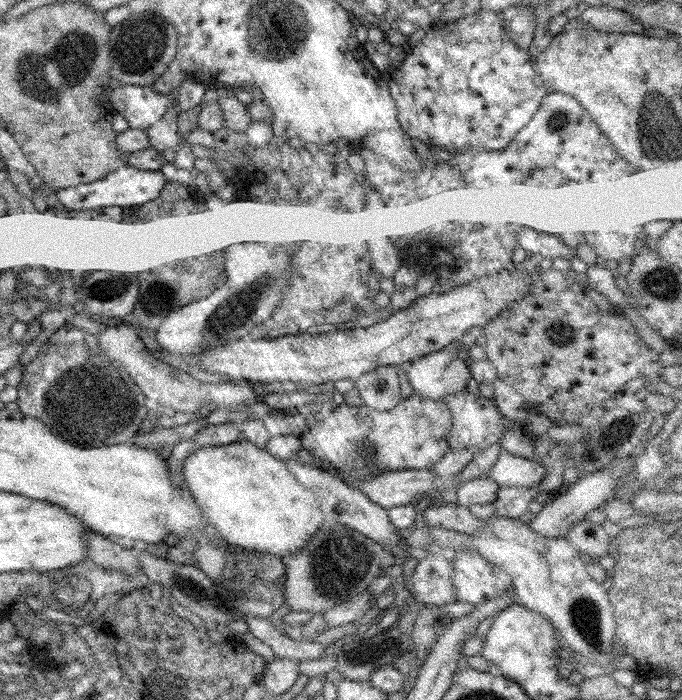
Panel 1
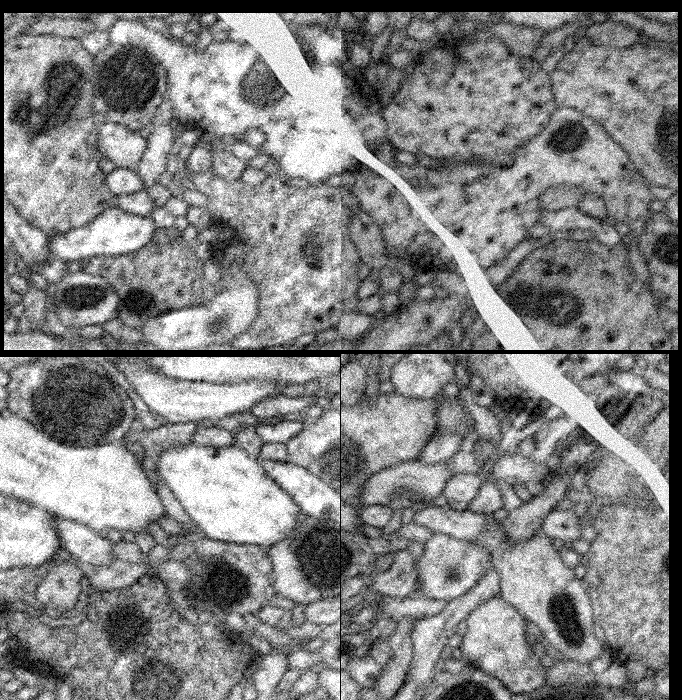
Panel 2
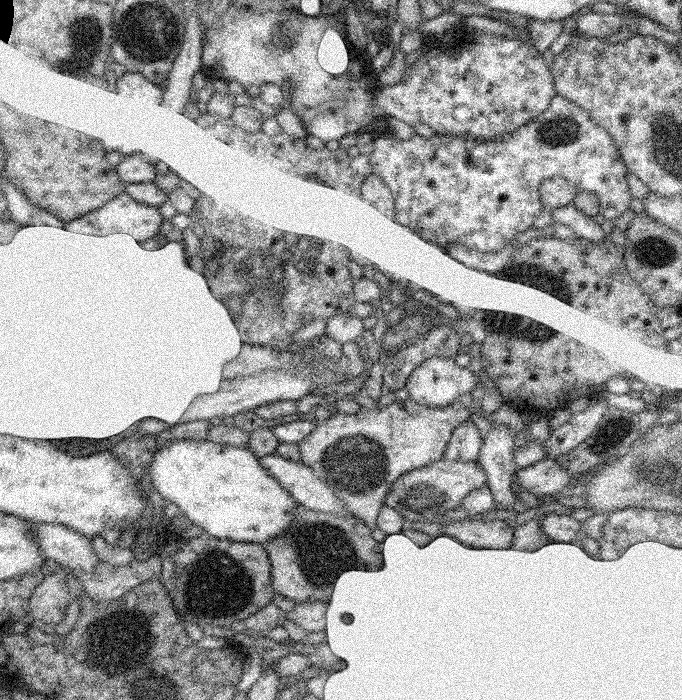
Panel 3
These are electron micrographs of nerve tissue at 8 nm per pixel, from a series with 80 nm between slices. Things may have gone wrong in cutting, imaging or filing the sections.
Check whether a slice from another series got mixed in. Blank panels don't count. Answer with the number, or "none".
none

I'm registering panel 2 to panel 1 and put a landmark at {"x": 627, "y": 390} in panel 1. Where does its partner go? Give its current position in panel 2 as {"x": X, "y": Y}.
{"x": 623, "y": 366}

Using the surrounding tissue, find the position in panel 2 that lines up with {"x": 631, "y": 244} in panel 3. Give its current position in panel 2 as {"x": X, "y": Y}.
{"x": 645, "y": 241}

